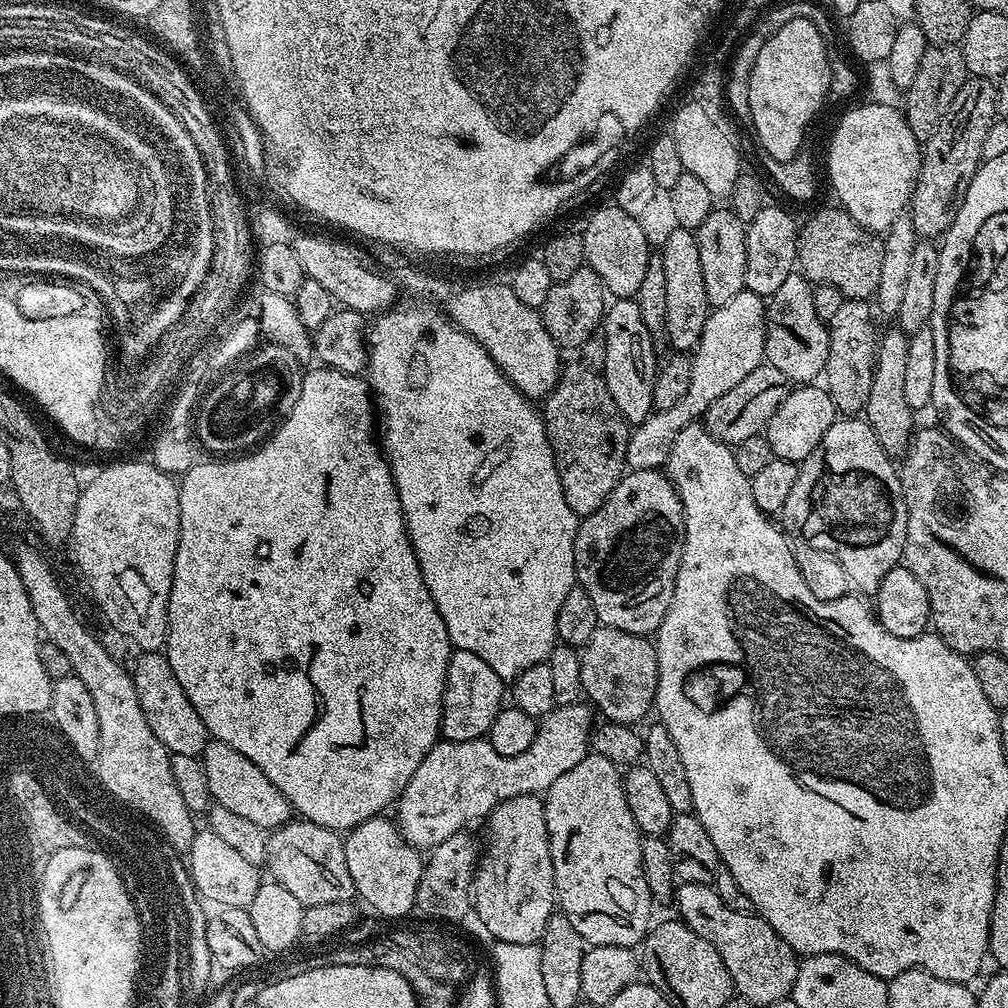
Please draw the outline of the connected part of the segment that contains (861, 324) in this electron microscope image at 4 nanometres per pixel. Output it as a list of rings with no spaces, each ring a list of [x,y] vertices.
[[[844,299],[842,307],[834,313],[834,318],[827,320],[828,357],[823,375],[828,376],[826,387],[834,402],[837,413],[863,413],[870,398],[870,382],[876,369],[876,346],[878,331],[876,320],[872,317],[873,305],[868,300]]]

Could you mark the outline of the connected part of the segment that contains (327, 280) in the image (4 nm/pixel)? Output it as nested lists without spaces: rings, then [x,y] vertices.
[[[309,235],[311,247],[303,251],[300,261],[307,279],[321,284],[340,308],[349,308],[365,314],[387,312],[397,303],[398,288],[384,276],[379,276],[372,268],[360,264],[360,256],[348,244],[331,240],[328,236]]]

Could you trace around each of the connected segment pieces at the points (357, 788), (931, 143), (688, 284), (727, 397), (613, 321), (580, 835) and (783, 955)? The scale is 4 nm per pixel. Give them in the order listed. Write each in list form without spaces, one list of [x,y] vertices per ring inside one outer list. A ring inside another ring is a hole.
[[[334,369],[308,376],[308,384],[295,403],[292,417],[284,424],[284,432],[276,435],[276,440],[268,438],[268,448],[260,444],[255,450],[232,458],[228,464],[215,464],[179,481],[180,537],[168,599],[166,655],[174,678],[178,678],[178,686],[186,690],[211,739],[226,742],[238,754],[246,754],[288,799],[297,817],[332,832],[347,834],[362,822],[377,819],[383,808],[391,809],[395,805],[410,778],[414,778],[414,770],[422,766],[422,758],[441,739],[444,683],[448,659],[454,649],[446,622],[442,622],[442,614],[438,614],[438,606],[430,590],[426,590],[420,563],[408,537],[400,492],[378,443],[378,416],[367,379],[363,375],[347,376]]]
[[[981,76],[965,80],[954,98],[952,109],[944,115],[944,121],[922,144],[920,173],[910,201],[910,215],[917,237],[936,238],[948,231],[968,183],[982,163],[982,142],[986,142],[986,134],[990,134],[997,119],[996,84]]]
[[[673,227],[673,232],[664,240],[664,249],[659,249],[662,269],[666,274],[666,333],[667,343],[673,344],[673,349],[695,349],[703,327],[706,326],[710,313],[710,305],[706,298],[706,282],[702,278],[702,258],[698,258],[698,242],[693,229]]]
[[[763,362],[750,371],[738,386],[727,390],[726,394],[722,394],[713,402],[704,412],[702,423],[708,433],[719,438],[722,443],[729,446],[738,445],[746,438],[761,435],[767,429],[789,391],[790,381],[786,374],[782,374],[782,370],[778,370],[774,365]]]
[[[616,298],[607,305],[602,329],[606,338],[606,358],[602,369],[606,390],[610,390],[610,398],[614,398],[614,406],[618,406],[624,421],[629,426],[638,425],[654,411],[657,345],[653,344],[650,330],[646,330],[646,322],[642,322],[637,301],[632,298]]]
[[[590,754],[578,762],[578,766],[566,770],[554,786],[550,786],[543,797],[544,813],[546,814],[546,830],[548,831],[548,841],[550,842],[550,854],[552,855],[552,865],[554,866],[554,882],[556,883],[556,903],[559,911],[570,918],[570,923],[574,925],[574,930],[584,939],[588,946],[622,946],[623,948],[635,949],[643,941],[650,931],[648,919],[652,916],[654,901],[650,890],[646,886],[646,874],[642,874],[642,846],[640,845],[642,833],[634,822],[634,814],[630,814],[630,806],[626,806],[626,794],[624,793],[624,781],[622,772],[617,765],[610,762],[610,758],[599,754]]]
[[[681,883],[674,893],[674,905],[679,919],[698,934],[706,938],[714,950],[726,962],[735,991],[753,1006],[766,1006],[770,1002],[787,1000],[792,995],[792,987],[798,978],[800,960],[798,953],[759,914],[730,910],[722,898],[718,898],[715,887],[706,884]]]

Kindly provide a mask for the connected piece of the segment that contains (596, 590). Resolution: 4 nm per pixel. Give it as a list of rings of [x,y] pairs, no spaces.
[[[638,469],[629,471],[614,486],[614,490],[602,502],[594,514],[583,517],[579,521],[576,530],[576,541],[574,542],[574,566],[576,567],[576,578],[579,587],[584,588],[586,594],[590,596],[594,604],[594,610],[597,612],[599,623],[606,628],[614,630],[626,630],[626,634],[638,634],[639,636],[651,637],[660,629],[662,618],[666,618],[666,610],[670,606],[670,598],[674,598],[674,586],[676,585],[676,575],[678,566],[682,562],[682,550],[684,549],[684,504],[680,501],[680,495],[676,493],[676,485],[668,479],[663,471],[657,469]]]

